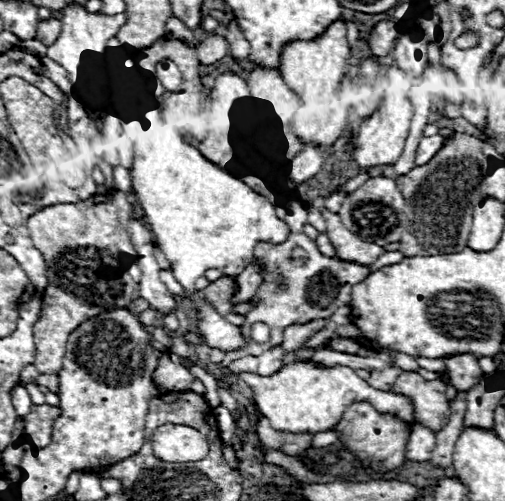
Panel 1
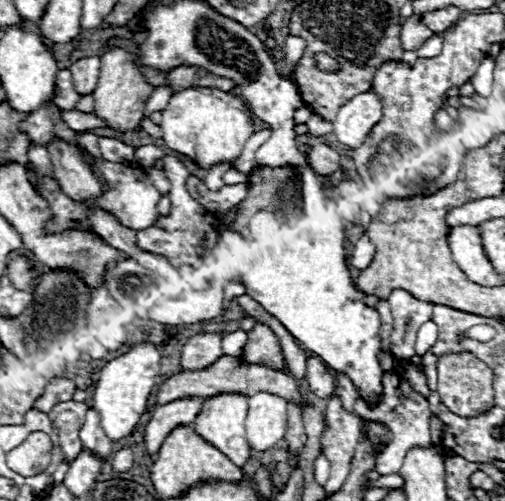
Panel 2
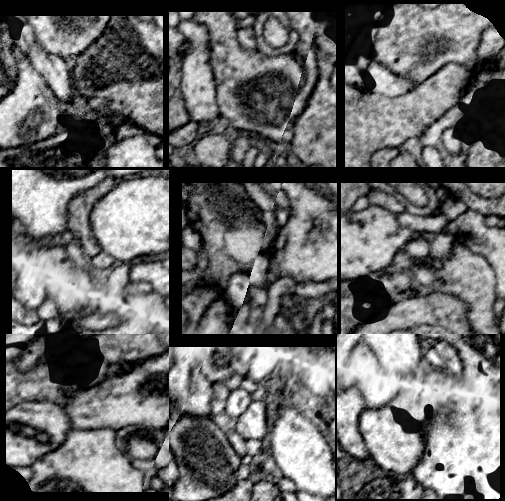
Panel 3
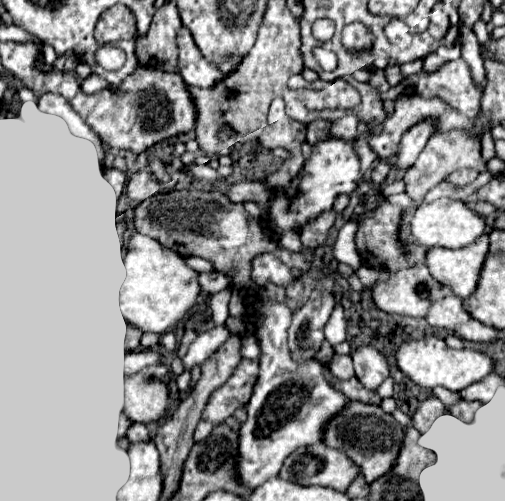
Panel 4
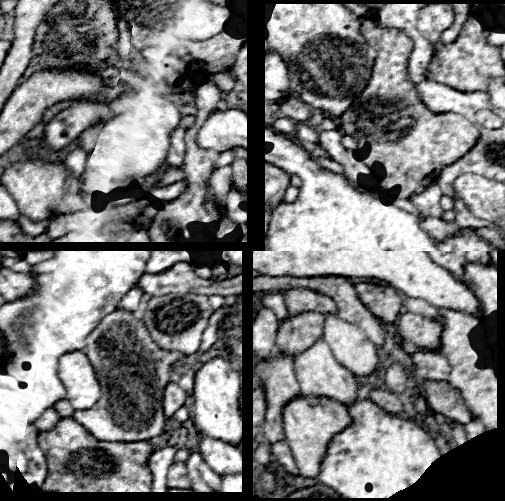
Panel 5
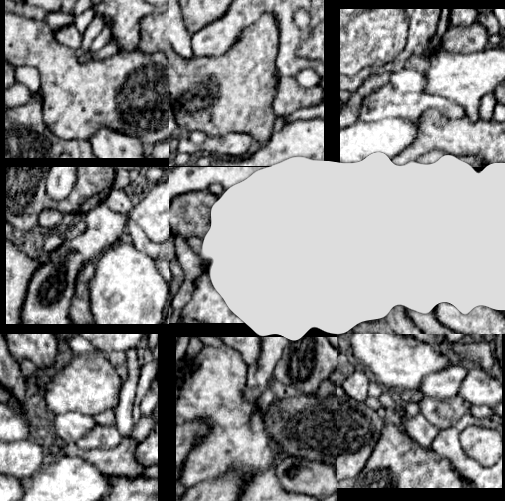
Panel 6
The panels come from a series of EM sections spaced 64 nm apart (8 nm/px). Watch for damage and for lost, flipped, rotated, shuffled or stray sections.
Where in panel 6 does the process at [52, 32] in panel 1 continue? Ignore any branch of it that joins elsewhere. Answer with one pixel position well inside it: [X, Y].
[466, 39]

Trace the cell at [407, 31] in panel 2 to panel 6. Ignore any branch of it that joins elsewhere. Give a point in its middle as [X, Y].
[19, 94]

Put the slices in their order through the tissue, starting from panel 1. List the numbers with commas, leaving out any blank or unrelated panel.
1, 5, 6, 2, 3, 4

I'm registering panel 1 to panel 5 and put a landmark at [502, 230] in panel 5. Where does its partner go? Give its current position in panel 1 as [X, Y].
[55, 120]

